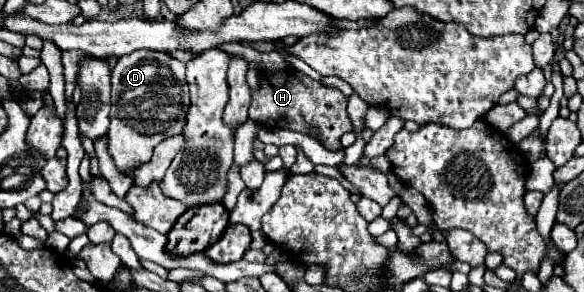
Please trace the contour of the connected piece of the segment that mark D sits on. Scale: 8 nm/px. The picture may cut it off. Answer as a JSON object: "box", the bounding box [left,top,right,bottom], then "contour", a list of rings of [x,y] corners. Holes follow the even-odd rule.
{"box":[108,50,190,172],"contour":[[[136,50],[124,58],[118,58],[112,70],[114,114],[108,130],[108,148],[120,172],[126,172],[136,164],[148,162],[152,158],[152,150],[156,144],[184,130],[184,122],[190,106],[190,94],[188,94],[188,84],[184,80],[186,78],[184,72],[186,72],[184,62],[168,56],[166,52]],[[166,98],[170,98],[170,102],[162,104]]]}

